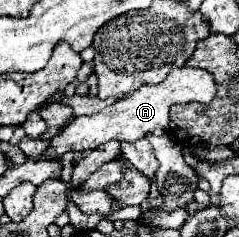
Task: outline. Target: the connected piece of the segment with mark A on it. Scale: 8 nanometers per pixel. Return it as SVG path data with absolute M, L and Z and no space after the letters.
M180 67L174 69L164 83L160 85L144 85L140 87L140 91L134 91L132 95L116 101L114 105L94 113L94 115L82 115L82 117L74 117L70 119L68 125L62 127L62 131L50 141L50 149L48 153L42 155L42 159L62 159L62 155L70 149L74 151L92 151L102 143L108 143L110 139L116 141L138 141L142 139L146 133L154 133L154 135L166 135L166 117L168 117L168 109L174 103L210 103L216 95L216 83L214 77L198 67Z

